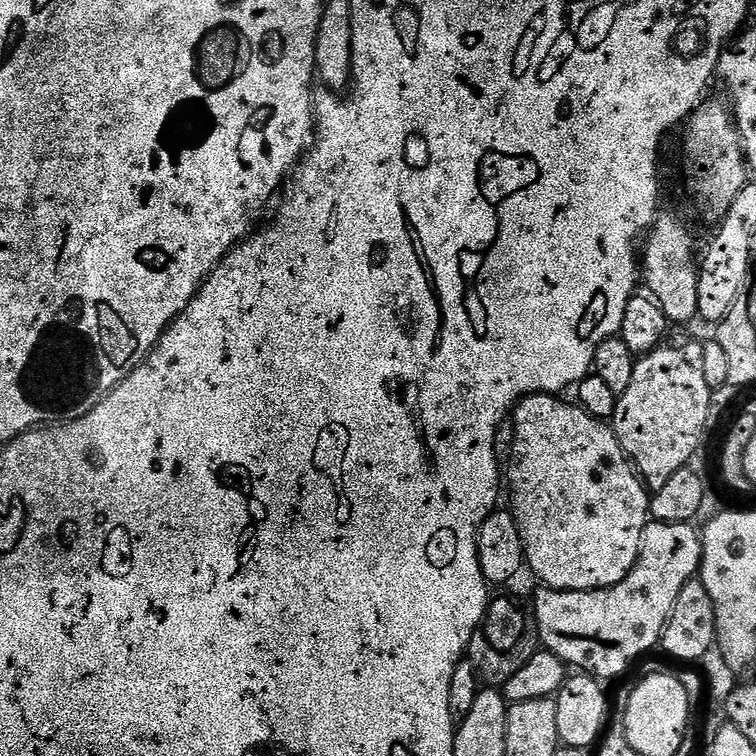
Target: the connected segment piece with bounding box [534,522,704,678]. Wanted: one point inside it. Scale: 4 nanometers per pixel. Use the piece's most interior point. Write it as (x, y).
(603, 632)

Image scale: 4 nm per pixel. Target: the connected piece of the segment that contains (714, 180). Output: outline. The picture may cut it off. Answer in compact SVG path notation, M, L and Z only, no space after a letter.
M705 99L683 125L684 131L684 192L692 208L711 226L719 225L730 210L734 198L750 182L744 143L736 128L733 109L720 100Z

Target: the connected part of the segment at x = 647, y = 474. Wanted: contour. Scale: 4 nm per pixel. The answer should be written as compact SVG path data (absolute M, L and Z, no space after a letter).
M704 344L666 347L659 346L637 359L634 378L630 378L630 386L618 397L610 421L622 450L652 492L662 490L678 470L693 463L692 455L699 450L710 424L714 401L714 389L706 386L702 367Z

